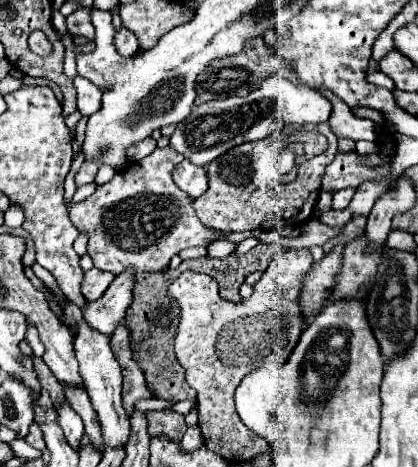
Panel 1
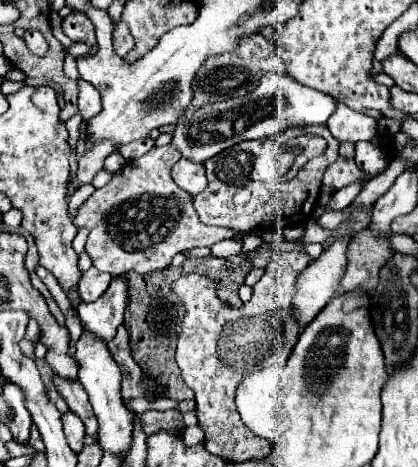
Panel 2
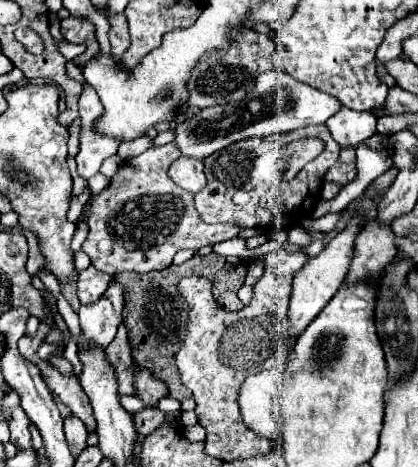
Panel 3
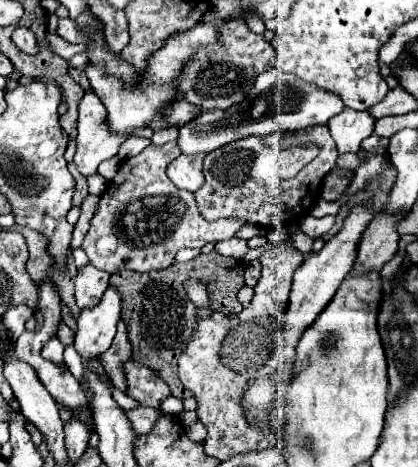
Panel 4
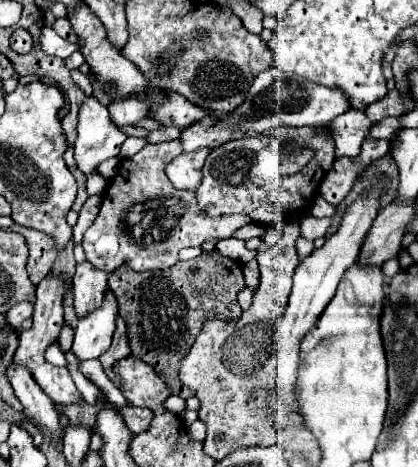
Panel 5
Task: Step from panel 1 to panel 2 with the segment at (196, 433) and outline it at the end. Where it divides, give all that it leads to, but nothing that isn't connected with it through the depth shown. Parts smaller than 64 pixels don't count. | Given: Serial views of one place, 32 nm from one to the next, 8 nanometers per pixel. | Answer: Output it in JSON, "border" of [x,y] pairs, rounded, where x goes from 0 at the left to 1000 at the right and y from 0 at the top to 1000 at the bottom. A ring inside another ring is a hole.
{"border":[[[455,912],[455,916],[440,921],[435,942],[440,942],[440,955],[450,955],[450,959],[455,959],[455,955],[469,955],[469,951],[483,951],[488,925],[483,925],[478,912]]]}

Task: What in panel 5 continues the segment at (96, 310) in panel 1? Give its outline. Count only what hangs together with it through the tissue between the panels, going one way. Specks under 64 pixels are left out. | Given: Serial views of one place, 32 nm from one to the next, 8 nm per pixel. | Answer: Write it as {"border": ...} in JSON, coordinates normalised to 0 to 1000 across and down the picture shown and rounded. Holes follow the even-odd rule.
{"border":[[[268,621],[249,630],[249,647],[225,668],[211,668],[187,685],[172,749],[191,771],[234,767],[258,749],[282,681],[282,638]]]}

